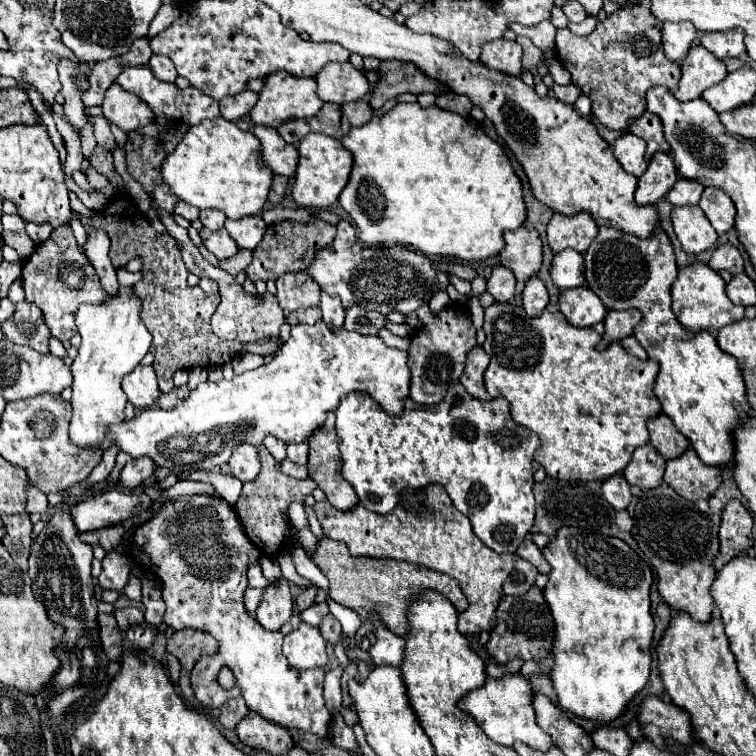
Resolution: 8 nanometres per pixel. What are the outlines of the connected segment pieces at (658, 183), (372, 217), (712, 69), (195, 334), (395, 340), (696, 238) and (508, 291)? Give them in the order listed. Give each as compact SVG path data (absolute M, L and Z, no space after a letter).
M658 151L648 163L648 169L644 171L644 175L638 179L636 203L654 205L656 201L668 195L668 191L676 181L678 181L678 171L674 167L670 153Z
M398 103L394 105L386 115L382 117L372 117L368 125L350 129L348 135L342 137L342 145L354 155L354 167L350 173L350 181L340 193L340 205L344 211L354 219L358 227L358 237L364 245L376 245L376 243L388 243L388 245L404 245L410 249L416 249L424 255L450 255L460 261L484 261L488 257L494 257L504 249L504 231L506 229L518 229L526 221L526 203L524 203L524 191L522 191L522 181L512 169L510 159L504 155L504 149L490 139L482 125L474 121L472 117L462 117L454 111L440 109L436 105L432 107L420 107L418 103Z
M690 47L690 53L680 63L680 69L682 69L682 79L678 89L674 91L674 97L678 101L698 99L704 89L716 85L728 75L722 59L714 57L704 47Z
M120 193L110 205L98 211L94 219L82 217L82 223L86 229L102 227L108 233L112 241L110 259L114 267L126 265L132 255L142 257L144 281L134 285L134 293L144 299L144 309L140 311L140 317L154 337L150 345L150 351L154 353L152 367L158 375L158 385L162 393L168 393L174 387L172 375L176 369L208 369L212 365L224 365L232 359L232 355L236 355L236 345L216 337L210 329L210 317L216 311L220 297L204 293L200 287L190 287L186 283L190 271L180 257L176 241L168 233L156 233L150 227L150 221L130 203L128 195Z
M380 329L378 331L378 337L388 345L388 347L396 347L396 349L408 349L408 345L406 345L406 339L404 337L398 337L398 335L392 335L390 331L386 331L386 329Z
M698 205L674 207L672 209L672 225L678 241L686 253L702 253L716 245L718 233L710 225L708 217Z
M494 267L492 277L488 279L488 293L496 301L512 301L514 299L514 289L516 289L516 279L514 273L508 267Z

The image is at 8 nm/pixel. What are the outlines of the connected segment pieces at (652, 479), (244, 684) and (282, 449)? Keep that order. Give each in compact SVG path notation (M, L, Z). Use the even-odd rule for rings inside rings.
M642 445L634 451L632 461L624 469L624 477L630 485L638 485L642 489L652 489L662 483L666 459L650 445Z
M164 489L160 491L160 501L162 501L160 511L134 531L134 537L130 543L130 557L142 567L146 567L148 571L152 571L152 575L158 579L162 589L162 599L166 603L164 623L168 627L172 627L174 631L180 631L186 627L202 629L218 641L218 652L201 657L192 670L192 687L194 687L196 699L200 699L208 707L220 707L224 701L232 697L244 697L248 709L260 713L262 717L274 723L280 723L288 729L298 727L302 731L316 733L318 737L326 737L330 713L322 697L324 669L322 667L306 669L306 671L294 669L282 653L282 633L262 629L262 625L256 619L252 619L244 609L242 597L248 585L248 579L246 579L248 565L258 563L262 553L246 537L232 505L228 505L228 501L218 493L186 495L174 501L166 501ZM222 665L228 665L236 677L236 685L232 689L224 689L218 683L218 673Z
M266 435L264 441L262 441L262 445L272 453L272 457L274 457L276 461L282 461L282 459L286 457L286 443L280 441L278 437L274 437L274 435Z

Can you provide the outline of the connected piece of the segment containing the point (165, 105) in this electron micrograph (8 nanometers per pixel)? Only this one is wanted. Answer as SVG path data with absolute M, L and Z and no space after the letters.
M144 65L144 67L124 67L124 71L116 79L116 83L120 83L122 89L138 95L144 103L148 103L156 117L164 117L168 121L180 121L188 127L194 127L204 119L212 119L212 117L220 115L218 101L212 101L212 97L200 93L200 89L196 89L196 87L178 89L174 83L156 79L156 75L152 73L152 69L148 65Z

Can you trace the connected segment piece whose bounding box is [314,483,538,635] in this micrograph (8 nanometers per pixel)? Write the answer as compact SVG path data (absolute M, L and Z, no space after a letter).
M432 483L412 495L418 497L420 511L412 511L402 503L396 505L388 515L368 511L360 503L350 511L340 511L334 509L328 501L316 503L314 511L324 529L324 535L336 541L344 541L354 557L366 555L376 559L398 559L454 577L468 599L468 609L458 613L458 631L464 635L490 631L496 623L494 611L500 599L504 595L526 593L538 575L536 567L532 567L516 553L502 557L486 547L470 529L468 517L454 509L442 485Z

